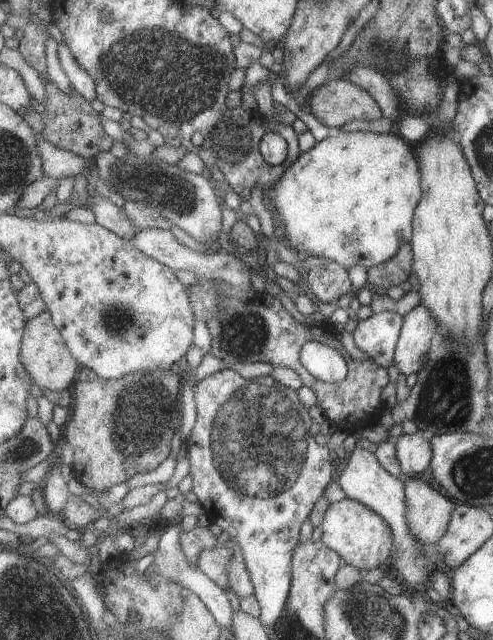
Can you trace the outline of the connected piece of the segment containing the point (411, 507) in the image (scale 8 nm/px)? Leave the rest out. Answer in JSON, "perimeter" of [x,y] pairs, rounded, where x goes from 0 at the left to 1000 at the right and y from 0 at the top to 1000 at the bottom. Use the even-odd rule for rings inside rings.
{"perimeter":[[[830,745],[817,755],[817,764],[828,830],[846,847],[886,850],[905,831],[923,792],[921,781],[901,777],[884,761],[846,745]]]}

